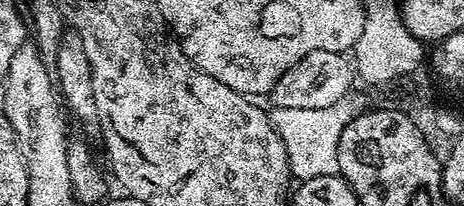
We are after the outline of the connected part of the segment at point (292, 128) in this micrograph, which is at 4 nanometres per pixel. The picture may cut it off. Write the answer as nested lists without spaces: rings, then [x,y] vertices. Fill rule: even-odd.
[[[345,98],[332,106],[320,109],[284,109],[275,107],[272,112],[274,128],[290,155],[290,166],[295,173],[302,172],[305,178],[338,175],[338,147],[344,126],[353,120],[360,105],[353,98]]]

